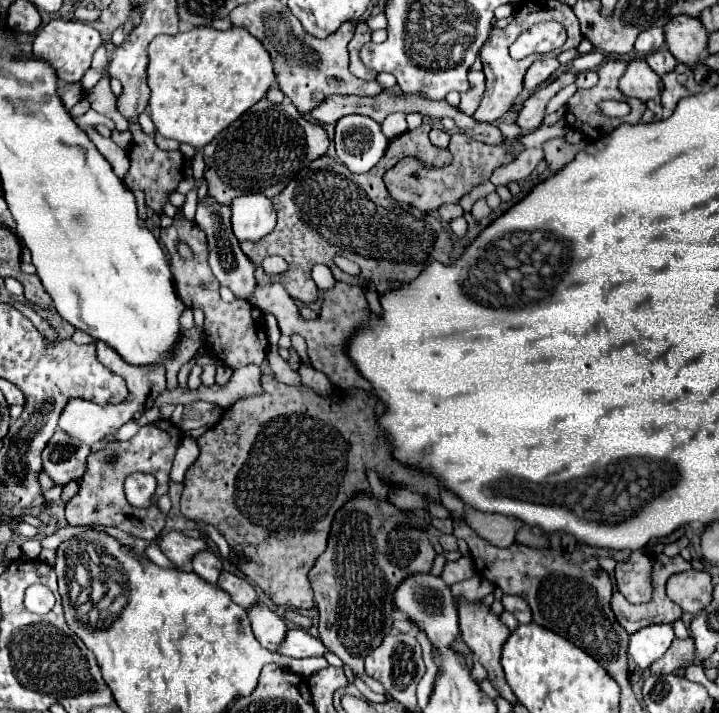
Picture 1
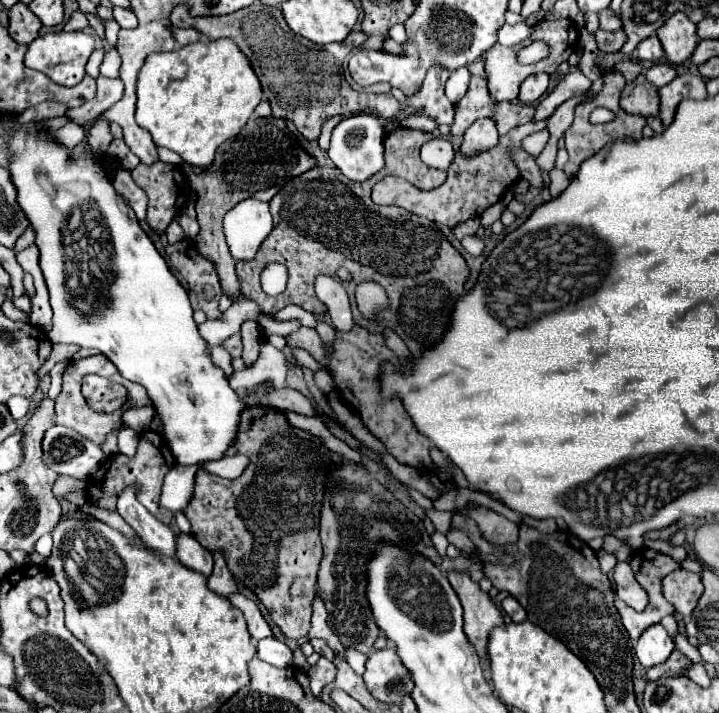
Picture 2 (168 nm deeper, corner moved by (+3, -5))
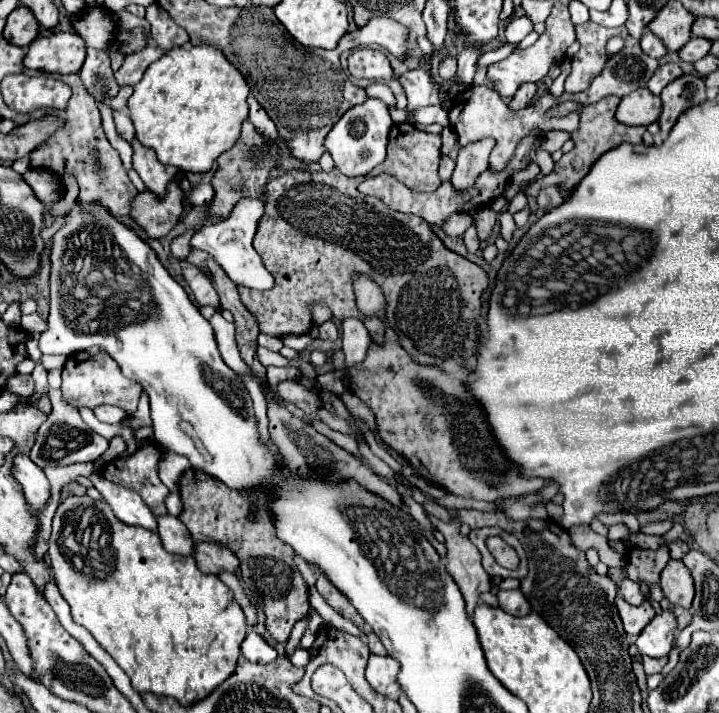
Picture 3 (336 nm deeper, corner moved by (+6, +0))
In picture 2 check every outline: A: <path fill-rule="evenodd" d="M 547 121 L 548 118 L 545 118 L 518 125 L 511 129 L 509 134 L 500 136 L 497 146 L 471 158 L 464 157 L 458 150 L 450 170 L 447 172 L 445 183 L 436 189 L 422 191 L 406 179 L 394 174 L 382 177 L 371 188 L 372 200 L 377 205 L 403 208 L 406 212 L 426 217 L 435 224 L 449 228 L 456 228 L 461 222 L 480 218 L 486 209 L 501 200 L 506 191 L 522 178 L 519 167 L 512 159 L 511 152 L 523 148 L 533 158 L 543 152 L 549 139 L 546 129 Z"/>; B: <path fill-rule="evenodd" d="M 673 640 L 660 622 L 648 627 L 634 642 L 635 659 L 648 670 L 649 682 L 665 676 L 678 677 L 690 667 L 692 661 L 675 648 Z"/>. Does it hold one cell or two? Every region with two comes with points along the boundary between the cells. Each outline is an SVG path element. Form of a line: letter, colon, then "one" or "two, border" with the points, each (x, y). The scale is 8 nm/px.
A: two, border (545, 129), (529, 134), (521, 142), (522, 147)
B: two, border (675, 649), (663, 662), (650, 666), (647, 669)

